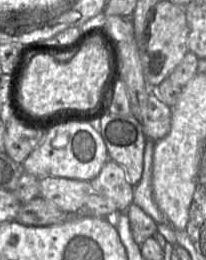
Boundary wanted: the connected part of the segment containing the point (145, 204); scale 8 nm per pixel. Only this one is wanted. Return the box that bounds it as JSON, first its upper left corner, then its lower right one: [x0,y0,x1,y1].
[133,139,171,226]

